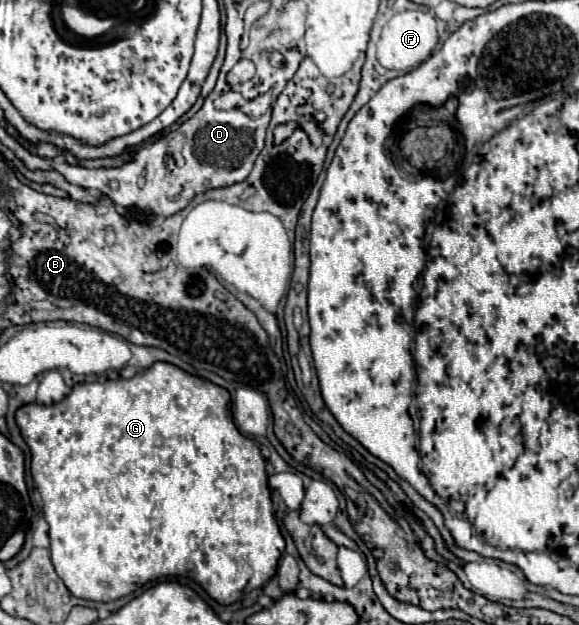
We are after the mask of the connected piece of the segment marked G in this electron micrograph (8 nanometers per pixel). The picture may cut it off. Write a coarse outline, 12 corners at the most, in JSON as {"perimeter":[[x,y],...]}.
{"perimeter":[[160,361],[22,405],[52,563],[222,605],[284,537],[230,393]]}

